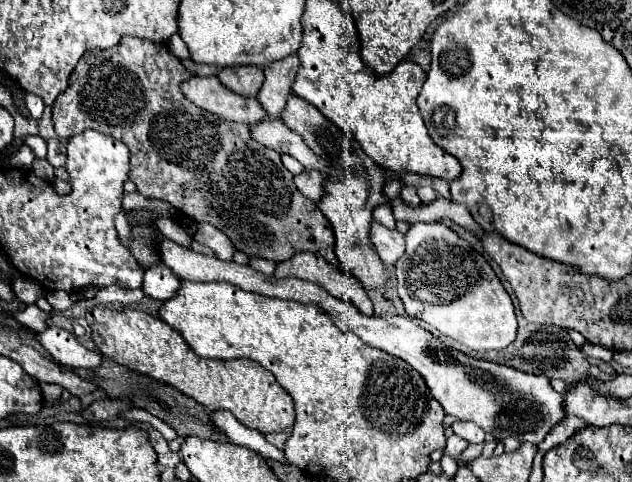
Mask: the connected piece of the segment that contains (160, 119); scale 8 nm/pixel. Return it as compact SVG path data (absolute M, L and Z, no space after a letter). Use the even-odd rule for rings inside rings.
M125 36L109 50L89 50L83 54L69 78L69 88L53 106L53 128L61 138L81 134L87 128L117 140L121 138L131 152L129 180L137 186L139 194L165 200L195 222L213 224L233 240L237 250L251 258L267 258L277 264L291 258L295 252L317 254L317 250L321 250L321 256L335 264L335 238L329 236L321 242L321 212L315 202L297 194L293 174L281 164L281 156L255 142L249 136L251 128L247 124L227 122L189 102L181 92L181 84L191 76L193 74L165 44Z

